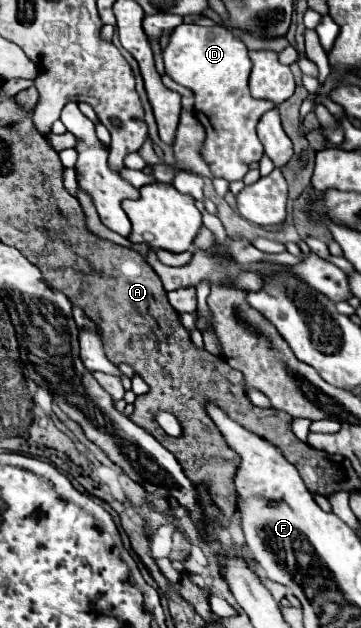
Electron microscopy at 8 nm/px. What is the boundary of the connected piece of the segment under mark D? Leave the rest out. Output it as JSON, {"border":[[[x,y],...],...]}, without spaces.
{"border":[[[180,24],[164,48],[166,74],[176,78],[178,84],[194,92],[194,112],[206,128],[206,140],[200,148],[202,158],[216,178],[228,182],[242,180],[250,164],[260,162],[264,156],[262,142],[256,136],[256,124],[264,112],[274,108],[274,102],[256,100],[248,90],[248,76],[252,62],[246,44],[224,26],[196,26]]]}

